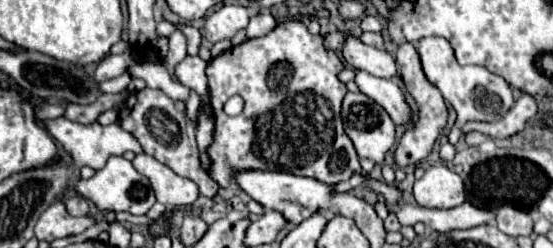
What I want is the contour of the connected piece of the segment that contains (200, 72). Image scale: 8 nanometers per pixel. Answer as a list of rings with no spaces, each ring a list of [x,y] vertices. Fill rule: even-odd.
[[[185,56],[177,66],[175,66],[175,76],[177,82],[187,86],[189,90],[197,92],[197,96],[201,98],[201,108],[199,112],[207,114],[213,118],[213,108],[211,108],[211,94],[209,94],[209,86],[207,86],[207,76],[205,76],[205,68],[207,68],[207,60],[203,60],[201,56]]]

